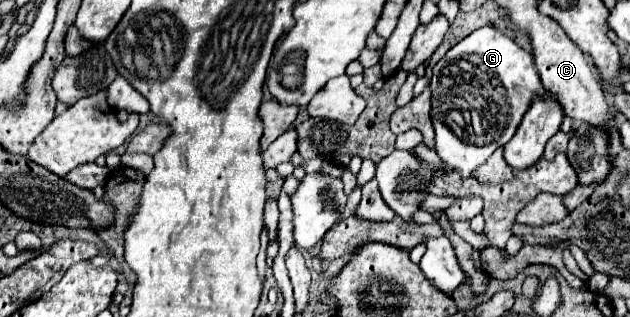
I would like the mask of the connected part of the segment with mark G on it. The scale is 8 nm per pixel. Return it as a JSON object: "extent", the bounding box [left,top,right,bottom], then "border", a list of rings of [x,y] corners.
{"extent":[430,25,544,177],"border":[[[492,25],[476,29],[474,33],[464,37],[434,65],[430,89],[432,123],[436,131],[434,151],[446,167],[458,169],[462,177],[470,177],[470,173],[478,165],[482,165],[498,147],[504,147],[514,137],[526,109],[532,105],[534,95],[544,95],[544,87],[534,67],[532,53],[518,47],[510,37],[506,37]]]}

